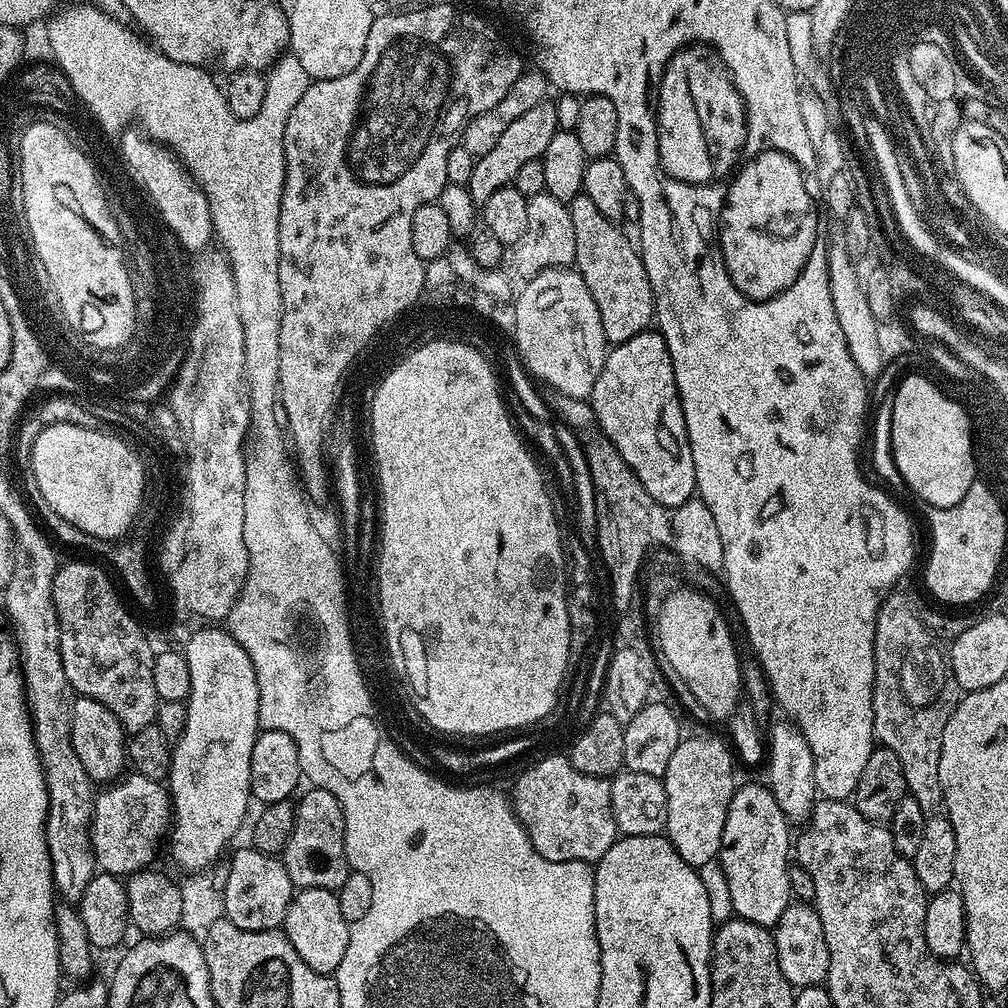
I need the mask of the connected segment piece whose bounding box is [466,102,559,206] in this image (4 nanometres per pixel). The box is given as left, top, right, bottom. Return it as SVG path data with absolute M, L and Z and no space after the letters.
M545 102L533 106L527 114L522 114L515 122L506 126L506 130L498 138L498 143L487 153L478 157L474 166L474 174L470 174L467 190L476 205L484 205L500 188L507 188L515 181L518 170L525 162L541 159L550 146L550 138L559 129L558 114L555 103Z

